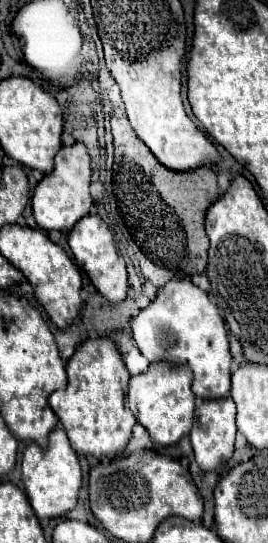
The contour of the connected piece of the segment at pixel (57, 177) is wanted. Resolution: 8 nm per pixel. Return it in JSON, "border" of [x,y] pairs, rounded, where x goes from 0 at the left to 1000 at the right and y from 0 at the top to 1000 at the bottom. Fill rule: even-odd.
{"border":[[[276,263],[269,271],[231,271],[209,285],[201,315],[142,337],[142,344],[119,359],[119,389],[127,389],[127,403],[134,403],[142,418],[164,425],[194,425],[194,422],[261,425],[306,400],[321,400],[351,374],[336,363],[336,326],[343,326],[336,285],[328,285],[313,263]]]}

